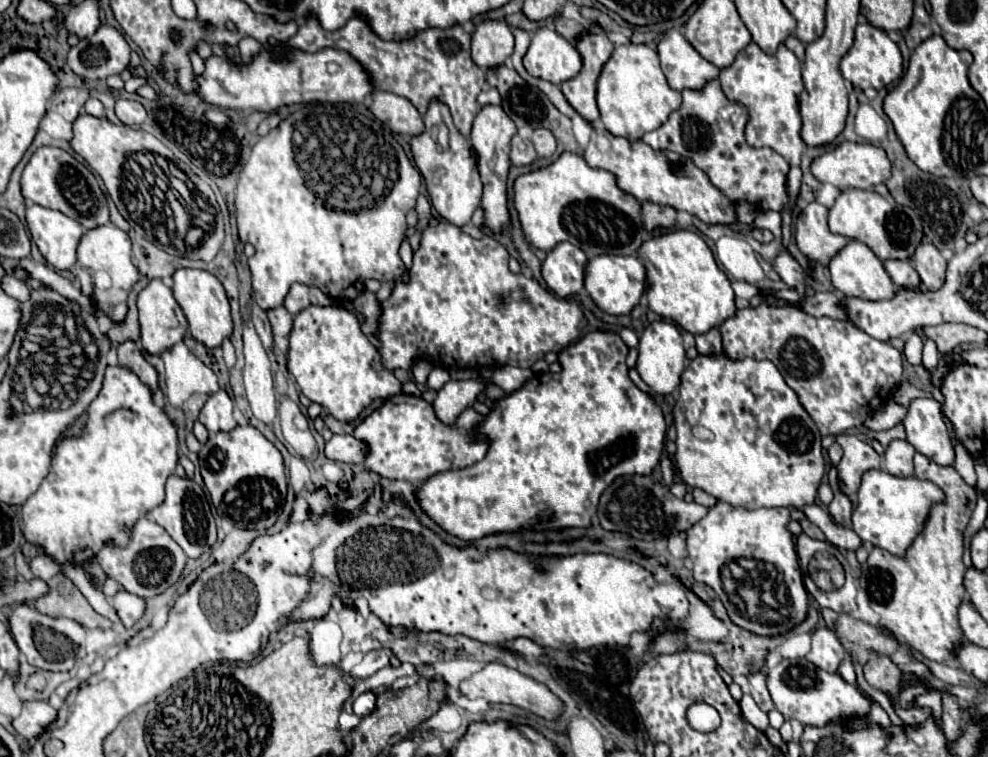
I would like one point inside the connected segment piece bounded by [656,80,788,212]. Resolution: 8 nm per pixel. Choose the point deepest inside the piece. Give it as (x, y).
(709, 129)

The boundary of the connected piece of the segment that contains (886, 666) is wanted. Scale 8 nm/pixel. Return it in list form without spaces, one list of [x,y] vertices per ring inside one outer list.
[[[874,656],[864,664],[866,682],[872,688],[890,694],[894,700],[900,690],[900,676],[902,676],[902,670],[888,656]]]

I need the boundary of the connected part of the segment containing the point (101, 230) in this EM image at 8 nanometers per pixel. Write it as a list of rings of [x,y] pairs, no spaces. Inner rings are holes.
[[[106,222],[98,228],[90,228],[82,234],[82,240],[78,242],[78,250],[76,250],[76,266],[74,272],[76,276],[82,280],[82,292],[90,294],[96,302],[98,302],[98,310],[100,314],[108,314],[114,320],[124,320],[126,316],[126,294],[132,288],[132,284],[138,280],[138,270],[132,264],[132,250],[130,250],[130,238],[126,236],[126,232],[122,232],[118,226],[114,226],[112,222]]]

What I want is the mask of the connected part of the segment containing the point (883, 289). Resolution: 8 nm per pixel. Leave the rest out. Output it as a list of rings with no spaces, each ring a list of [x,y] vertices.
[[[850,240],[836,256],[828,262],[832,286],[848,298],[866,298],[866,300],[884,300],[894,296],[894,284],[886,274],[882,260],[860,240]]]

